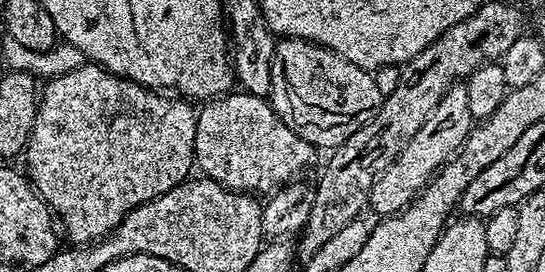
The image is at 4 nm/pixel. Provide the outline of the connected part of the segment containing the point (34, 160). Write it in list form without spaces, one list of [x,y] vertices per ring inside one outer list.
[[[84,62],[79,68],[69,70],[63,76],[55,76],[48,79],[42,85],[39,108],[35,114],[35,125],[31,131],[31,136],[27,139],[25,149],[25,157],[27,156],[25,175],[30,180],[32,188],[43,197],[43,201],[47,203],[48,208],[61,221],[62,231],[64,228],[67,231],[68,238],[71,239],[68,241],[75,246],[86,246],[108,236],[137,206],[157,199],[161,194],[173,190],[173,186],[177,186],[188,179],[190,172],[187,171],[193,168],[193,161],[195,159],[196,115],[196,105],[188,102],[186,99],[176,98],[171,94],[160,94],[158,91],[150,88],[143,88],[140,84],[134,84],[131,80],[123,80],[112,72],[106,72],[100,64]]]

